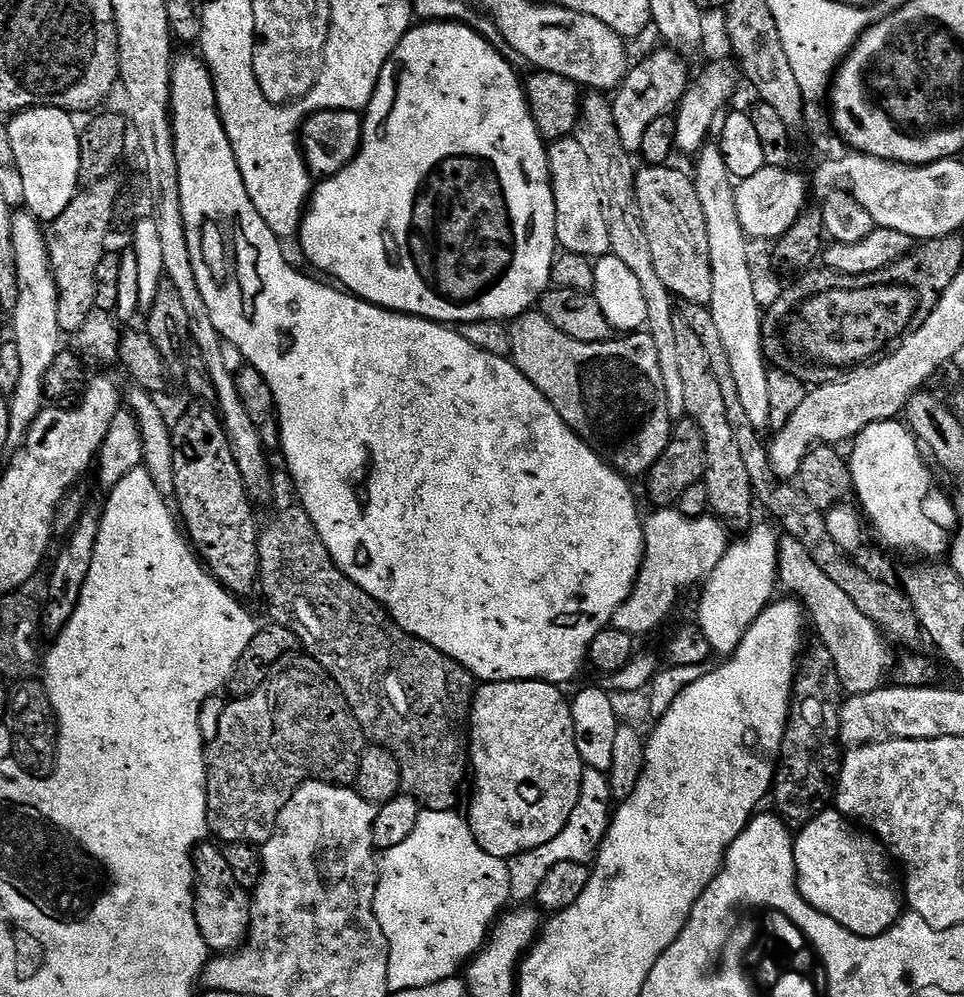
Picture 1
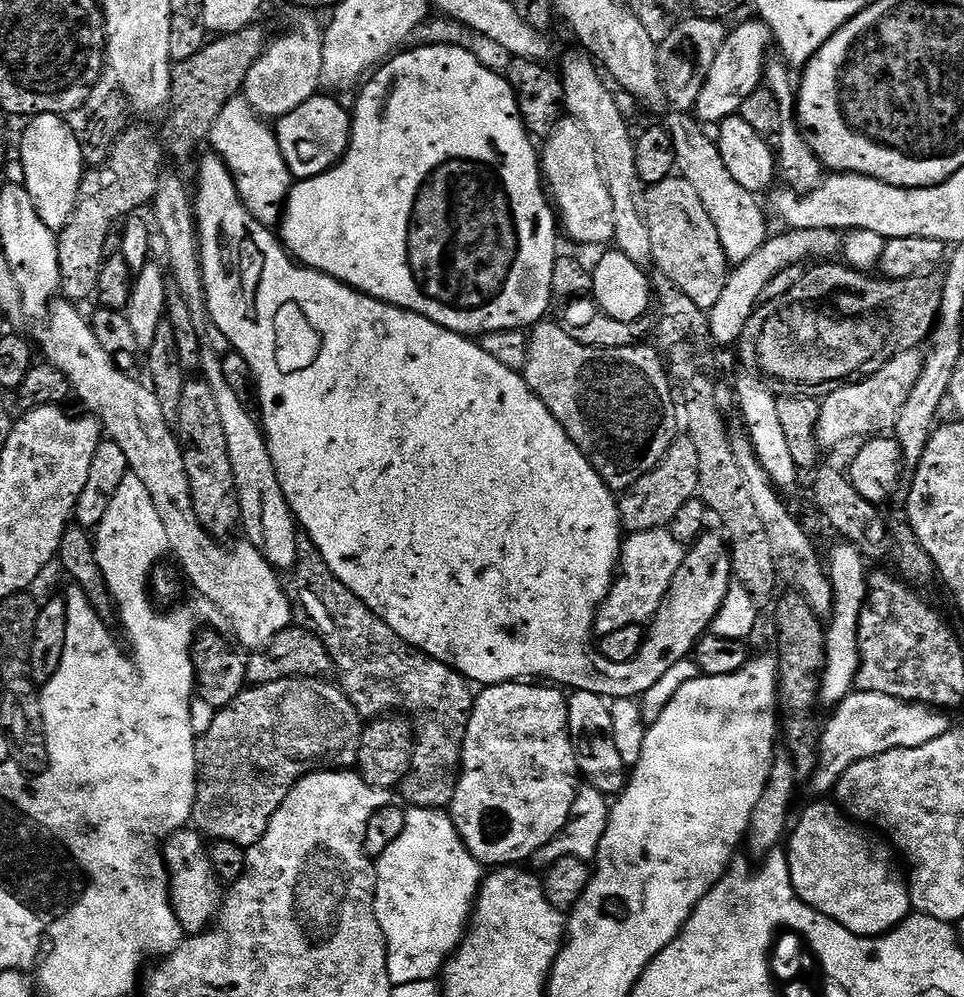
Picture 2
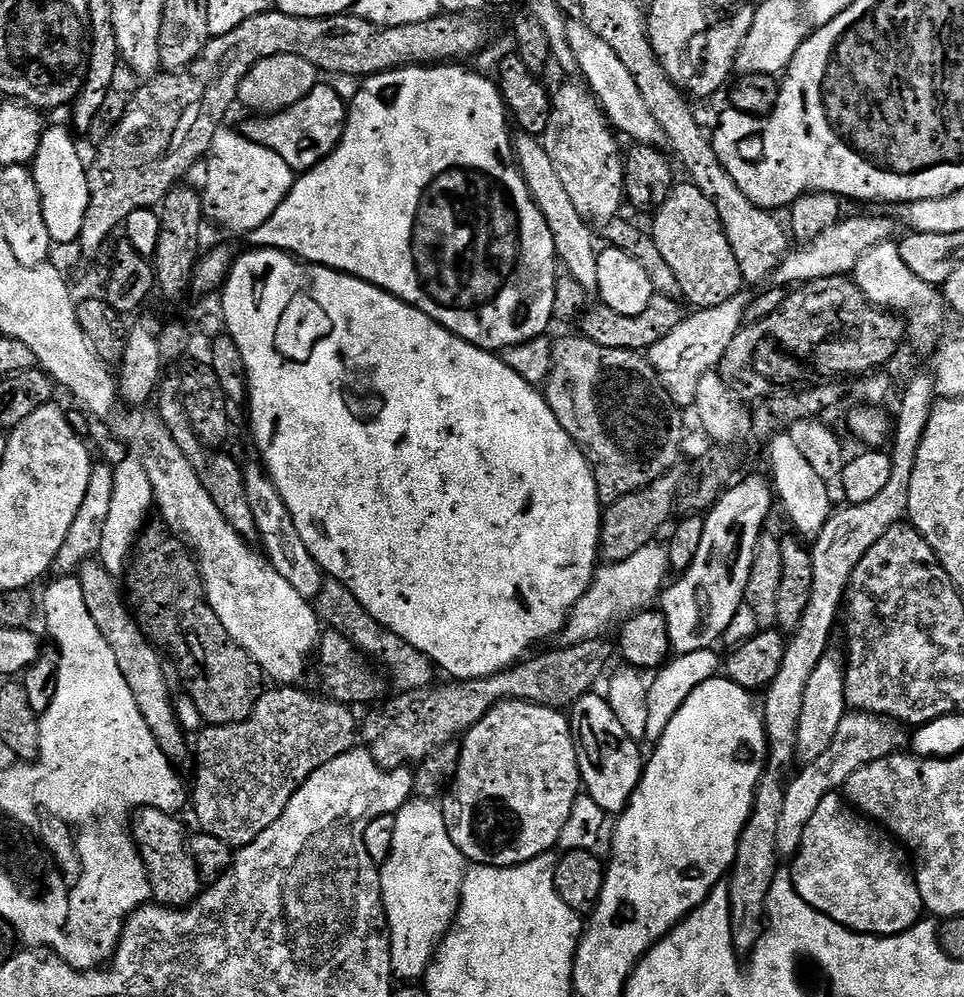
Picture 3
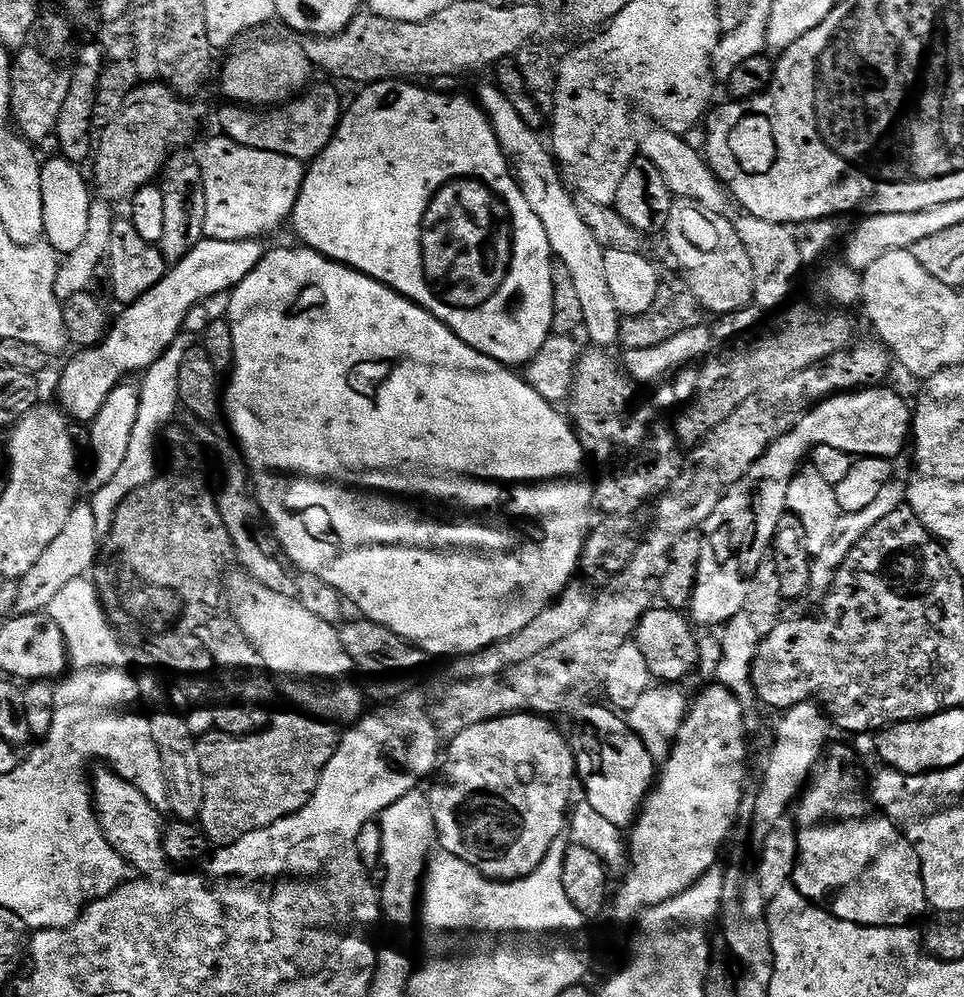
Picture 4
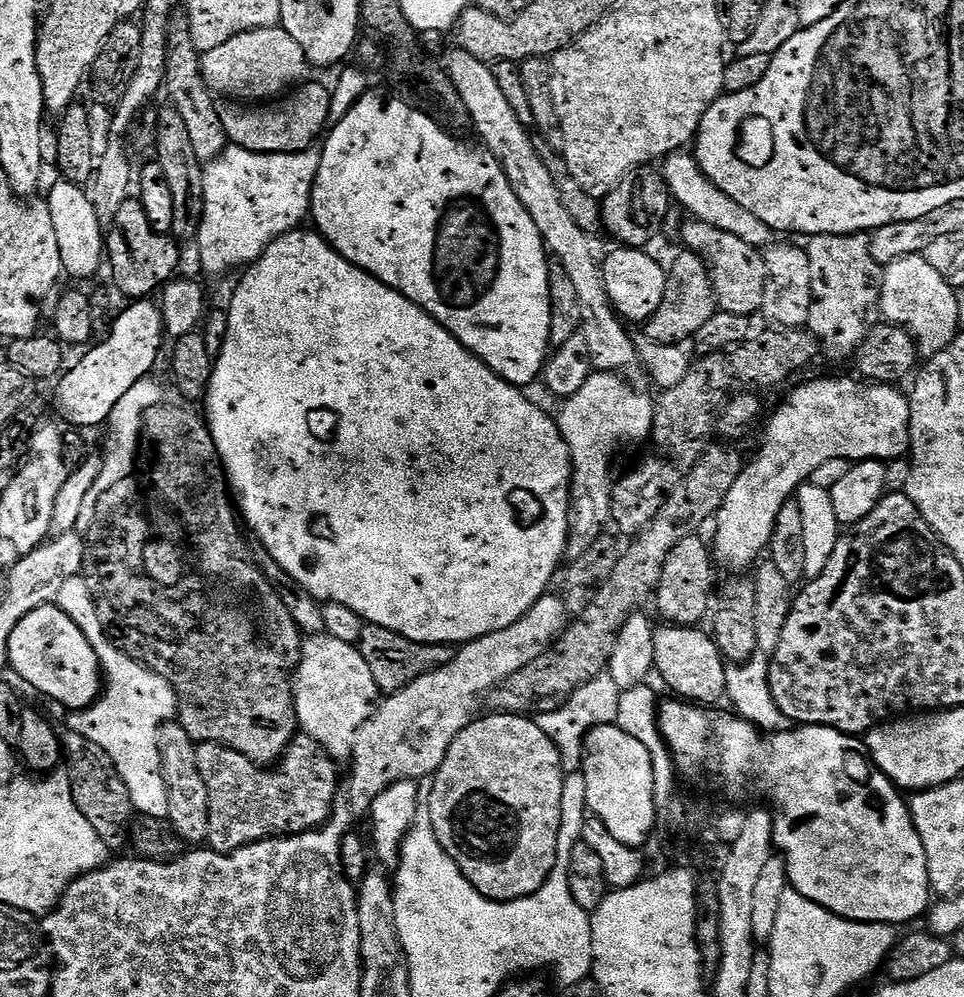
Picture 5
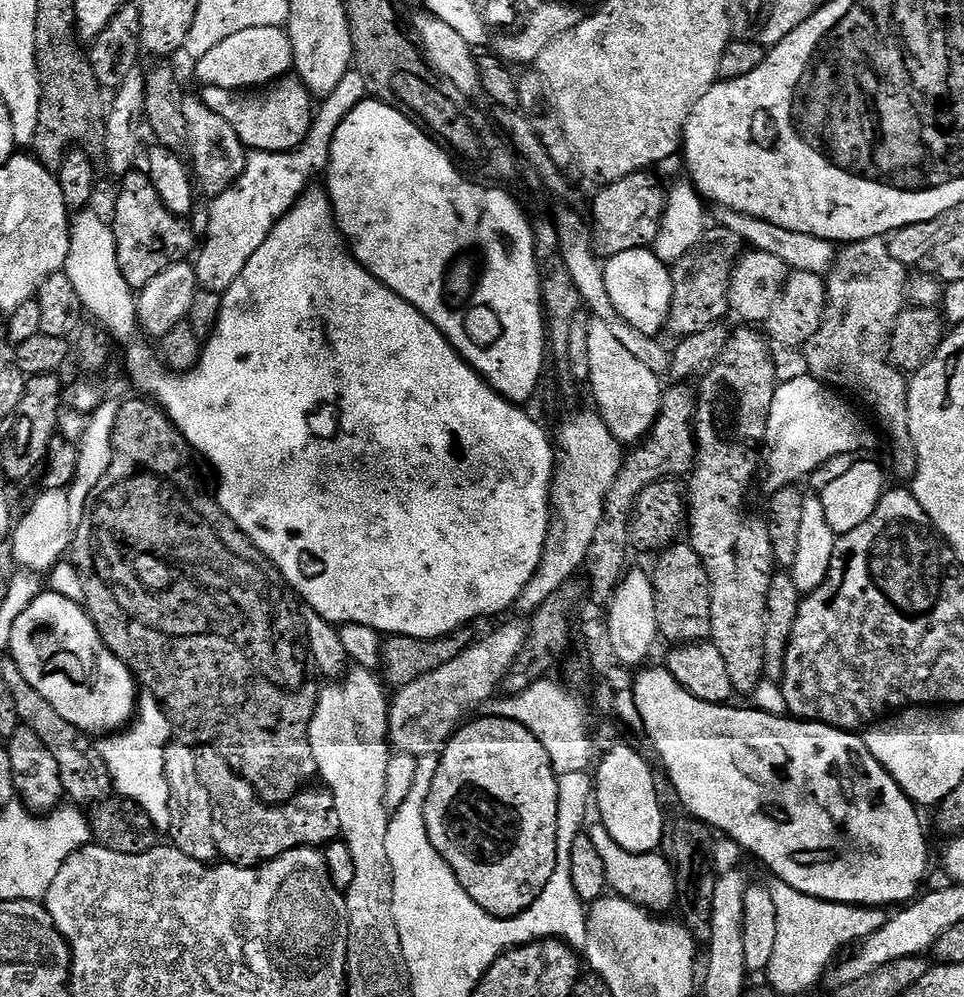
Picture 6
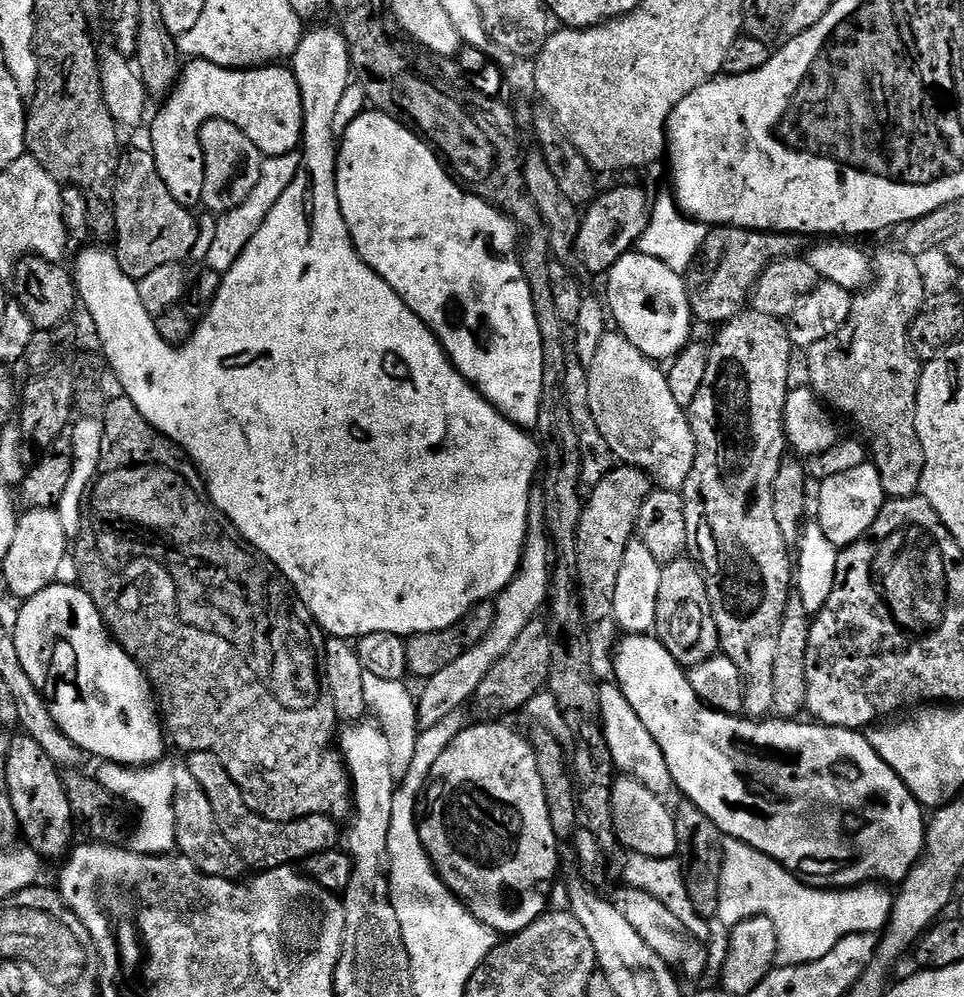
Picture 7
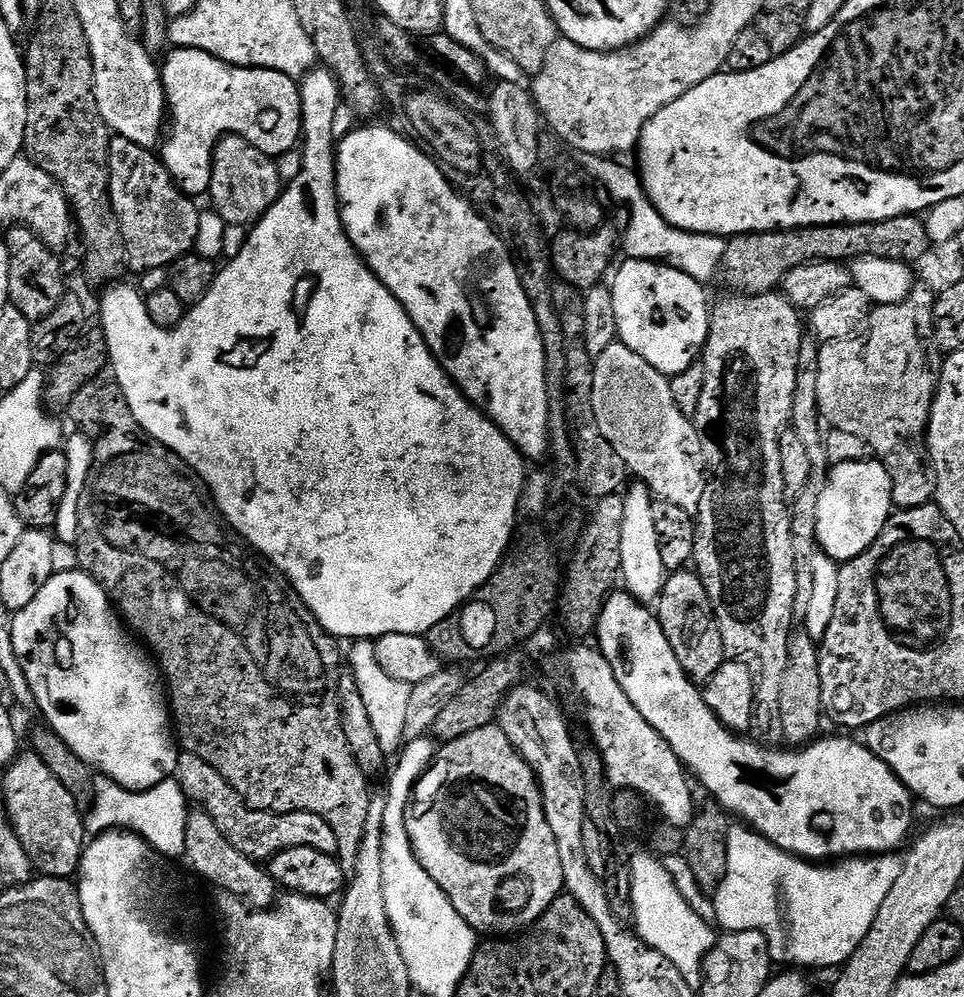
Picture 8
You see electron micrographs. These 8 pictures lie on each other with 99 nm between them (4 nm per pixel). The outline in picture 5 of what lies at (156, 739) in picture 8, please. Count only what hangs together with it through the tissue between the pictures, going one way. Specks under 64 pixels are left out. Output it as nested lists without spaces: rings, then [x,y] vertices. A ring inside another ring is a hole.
[[[55,603],[22,618],[10,636],[8,662],[11,671],[16,671],[34,691],[57,700],[67,710],[90,708],[102,695],[100,659],[94,654],[94,646]]]

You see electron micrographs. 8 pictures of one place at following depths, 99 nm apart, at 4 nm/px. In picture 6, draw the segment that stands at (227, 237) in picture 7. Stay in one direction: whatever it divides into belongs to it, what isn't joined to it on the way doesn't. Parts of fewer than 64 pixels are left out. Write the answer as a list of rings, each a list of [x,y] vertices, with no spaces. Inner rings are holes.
[[[328,134],[316,135],[309,135],[299,148],[293,148],[290,152],[252,152],[245,159],[240,177],[222,194],[211,197],[208,233],[204,240],[202,236],[194,260],[197,282],[203,291],[223,294],[230,290],[230,286],[234,286],[234,278],[238,278],[238,274],[246,270],[246,262],[254,258],[254,250],[266,242],[270,230],[274,230],[276,223],[313,183],[312,175],[327,169],[332,137]]]

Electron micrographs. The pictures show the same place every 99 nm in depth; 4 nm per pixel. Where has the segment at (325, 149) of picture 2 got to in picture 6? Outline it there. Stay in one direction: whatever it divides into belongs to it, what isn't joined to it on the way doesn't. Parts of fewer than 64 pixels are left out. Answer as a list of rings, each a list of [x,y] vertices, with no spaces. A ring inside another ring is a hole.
[[[289,74],[259,90],[237,90],[207,85],[202,99],[214,114],[222,114],[238,134],[245,149],[252,152],[290,152],[307,140],[312,128],[314,97],[299,76]],[[312,128],[312,129],[311,129]]]

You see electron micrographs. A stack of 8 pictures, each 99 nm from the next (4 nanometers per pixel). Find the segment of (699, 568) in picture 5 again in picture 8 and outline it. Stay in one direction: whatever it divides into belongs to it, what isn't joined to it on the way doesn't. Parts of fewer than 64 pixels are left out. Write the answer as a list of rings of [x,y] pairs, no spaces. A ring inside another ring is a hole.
[[[680,569],[665,579],[663,590],[656,600],[656,613],[683,672],[695,684],[707,683],[724,664],[726,657],[721,628],[713,613],[712,603],[706,594],[704,583],[695,571]]]

